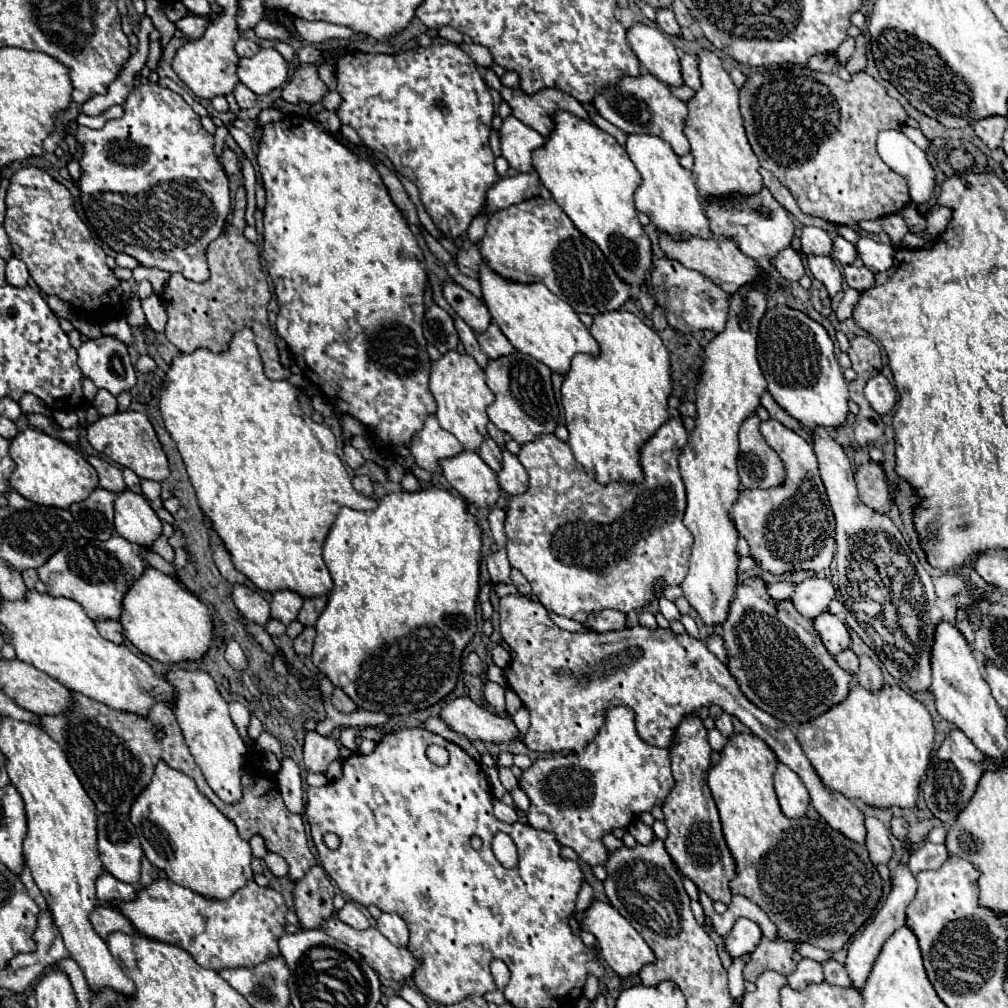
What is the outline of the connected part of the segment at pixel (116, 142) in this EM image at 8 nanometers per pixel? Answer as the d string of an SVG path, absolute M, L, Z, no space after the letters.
M145 84L135 88L127 102L123 104L125 114L119 120L109 120L101 130L89 130L85 126L77 126L75 122L69 122L67 132L75 134L77 142L83 144L85 152L81 158L81 180L79 180L79 190L81 190L81 204L85 210L85 216L89 220L89 224L93 226L93 230L97 232L97 236L109 244L115 252L125 252L133 258L139 260L139 264L143 266L155 266L155 268L163 268L169 272L181 272L185 278L193 280L193 282L205 282L205 278L209 278L209 270L207 270L207 260L205 260L205 250L209 246L209 242L213 242L221 232L223 232L223 220L229 214L229 180L225 170L221 168L221 164L215 158L213 152L213 136L209 132L205 132L205 128L201 126L199 114L175 92L171 92L169 88L161 88L159 84Z

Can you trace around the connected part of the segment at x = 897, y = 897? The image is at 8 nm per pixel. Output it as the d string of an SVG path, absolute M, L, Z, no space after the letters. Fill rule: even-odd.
M899 864L895 874L893 874L893 890L889 892L889 896L883 900L879 912L875 912L875 916L863 926L863 930L859 932L859 936L855 936L851 942L849 942L849 950L847 950L847 962L845 962L845 968L849 972L849 978L853 982L855 988L863 988L885 940L895 932L899 930L903 924L905 924L905 908L907 904L915 898L915 892L917 892L917 880L915 876L909 872L909 868L905 864Z

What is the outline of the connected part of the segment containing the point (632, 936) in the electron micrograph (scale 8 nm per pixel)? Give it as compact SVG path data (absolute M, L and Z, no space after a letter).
M595 900L587 912L585 912L585 920L583 926L587 932L591 932L597 938L597 944L601 948L601 956L605 958L605 962L621 976L621 978L631 978L635 976L643 966L653 964L655 962L655 954L653 950L647 946L647 942L641 938L641 934L611 906L605 902Z

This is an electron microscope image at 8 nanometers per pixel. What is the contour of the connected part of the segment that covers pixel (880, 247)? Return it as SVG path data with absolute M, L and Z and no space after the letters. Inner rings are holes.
M863 236L857 244L859 256L863 260L863 264L871 270L871 272L885 272L893 266L893 248L887 244L881 244L873 238Z

